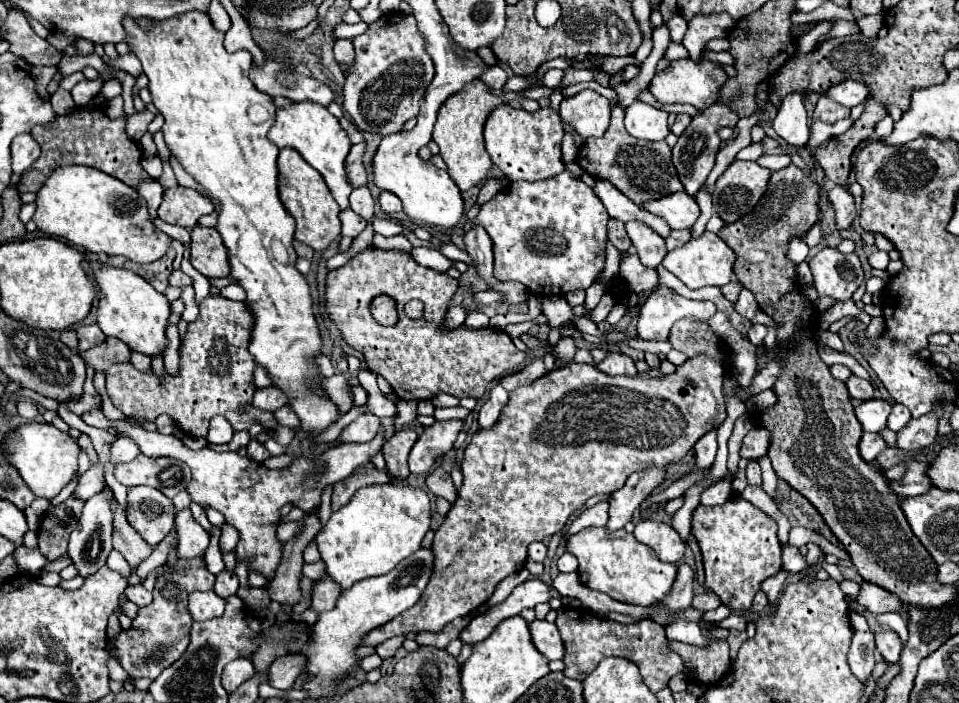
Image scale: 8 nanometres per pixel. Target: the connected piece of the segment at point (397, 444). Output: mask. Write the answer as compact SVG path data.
M404 428L404 430L398 430L382 448L382 454L386 458L386 464L388 464L388 470L392 472L392 476L400 478L400 480L406 480L410 476L410 470L408 470L408 454L416 442L418 434L410 428Z

